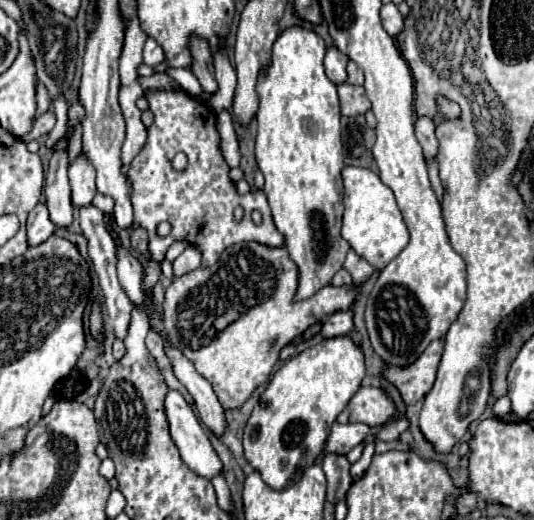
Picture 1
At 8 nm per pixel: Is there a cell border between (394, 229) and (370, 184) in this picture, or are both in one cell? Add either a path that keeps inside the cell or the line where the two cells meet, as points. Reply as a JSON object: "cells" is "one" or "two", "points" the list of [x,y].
{"cells":"one","points":[[374,211]]}

